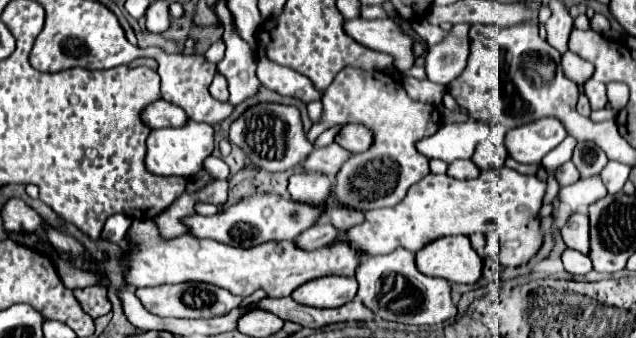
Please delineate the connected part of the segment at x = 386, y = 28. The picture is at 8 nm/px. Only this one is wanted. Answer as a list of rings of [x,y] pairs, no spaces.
[[[391,18],[343,20],[343,30],[361,46],[391,54],[397,70],[413,66],[413,38],[403,34]]]

